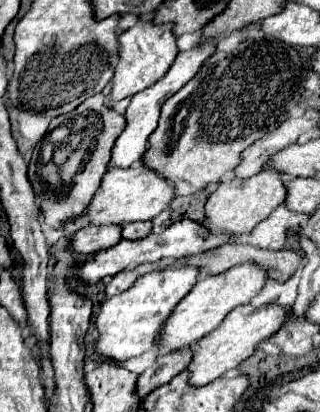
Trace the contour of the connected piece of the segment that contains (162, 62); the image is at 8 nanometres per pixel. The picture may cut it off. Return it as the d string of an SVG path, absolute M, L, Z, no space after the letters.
M139 20L133 28L123 32L119 36L119 62L113 72L111 80L111 94L109 100L117 102L127 96L135 96L137 92L145 90L147 86L155 84L173 64L177 56L177 38L171 34L171 24L161 24L153 26L151 20Z

